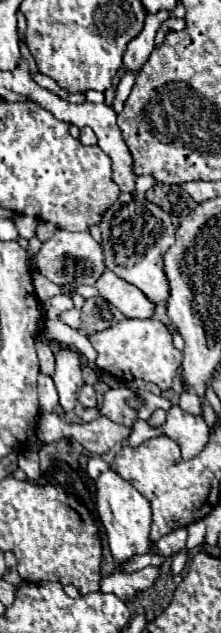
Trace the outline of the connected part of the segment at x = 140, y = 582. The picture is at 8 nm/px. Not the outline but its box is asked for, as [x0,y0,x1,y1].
[101,566,159,600]

